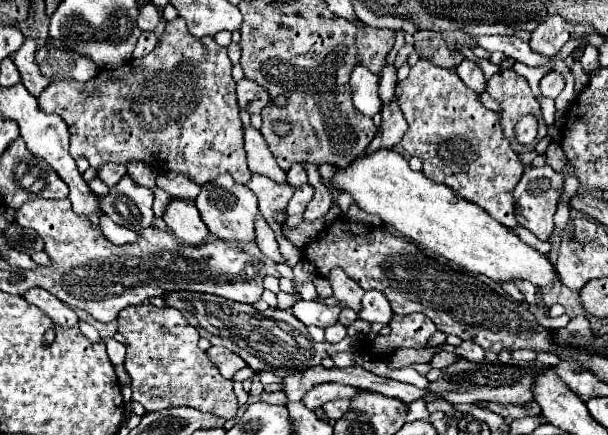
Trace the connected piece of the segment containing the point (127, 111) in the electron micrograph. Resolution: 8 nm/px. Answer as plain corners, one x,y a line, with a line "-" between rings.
177,17
175,21
167,23
165,33
161,43
145,57
141,59
131,59
125,65
117,67
117,69
103,69
95,79
87,81
87,83
79,83
79,81
71,81
71,79
63,79
63,81
55,81
51,83
43,95
39,97
39,109
45,113
57,113
69,127
69,137
71,137
71,155
77,157
85,157
89,161
91,167
99,169
105,163
131,163
131,161
143,161
145,165
153,167
155,171
177,171
177,173
187,173
195,183
207,183
209,179
213,179
215,175
221,175
223,171
231,173
233,179
237,183
247,183
251,179
251,171
247,167
247,157
243,151
243,123
239,119
239,105
237,105
237,97
235,97
235,81
231,77
231,61
227,57
227,49
219,47
215,43
213,37
207,39
195,39
187,29
185,29
185,21
181,17

